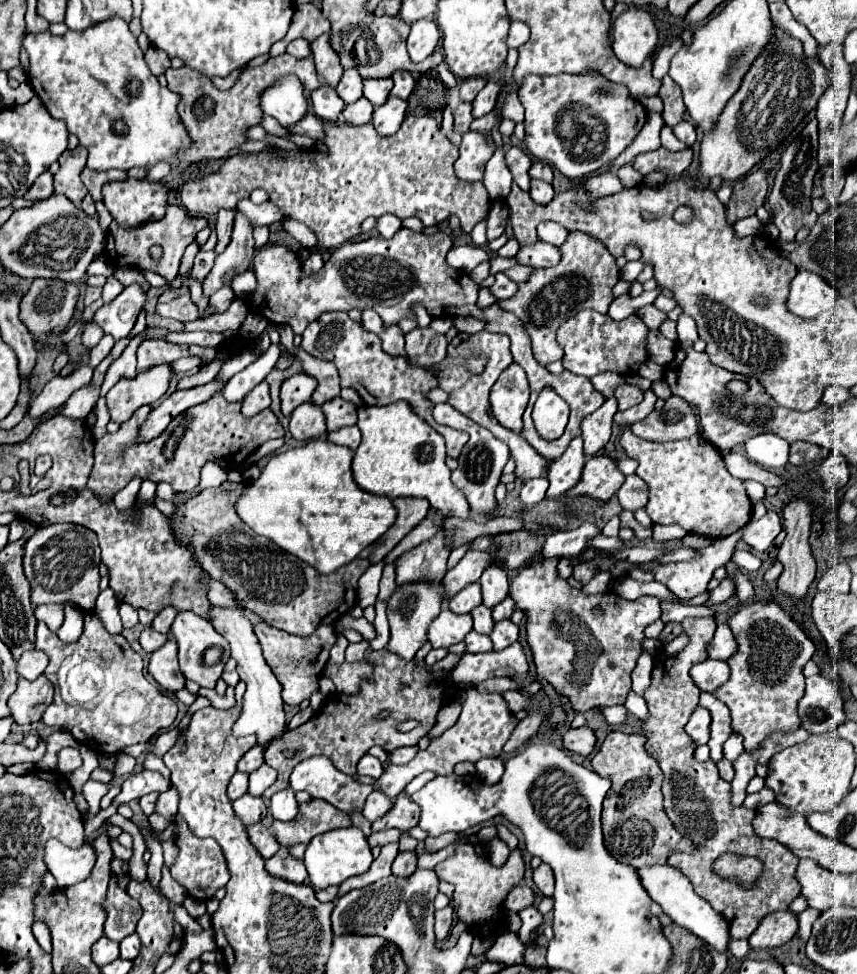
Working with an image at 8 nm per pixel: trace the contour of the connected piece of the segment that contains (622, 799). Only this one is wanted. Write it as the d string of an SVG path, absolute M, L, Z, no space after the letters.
M611 732L601 744L599 752L593 756L593 770L611 780L611 790L603 800L603 836L605 846L619 862L631 864L635 868L665 864L673 852L697 852L699 846L677 832L673 822L663 810L661 782L665 780L657 760L645 750L643 734Z

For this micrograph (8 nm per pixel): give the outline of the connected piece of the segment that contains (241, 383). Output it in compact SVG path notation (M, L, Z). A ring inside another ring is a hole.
M273 344L257 362L249 364L245 370L231 376L223 388L225 400L241 402L249 394L249 390L253 390L259 382L263 382L265 376L275 368L279 356L281 356L281 348L279 348L279 344Z

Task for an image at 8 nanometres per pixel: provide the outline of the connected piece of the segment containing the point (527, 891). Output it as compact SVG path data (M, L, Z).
M515 886L505 900L505 908L511 912L521 912L533 906L533 902L535 902L535 894L529 886Z

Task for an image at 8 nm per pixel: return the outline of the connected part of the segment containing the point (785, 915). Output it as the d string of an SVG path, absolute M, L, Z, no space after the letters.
M777 910L767 914L757 930L751 934L751 948L775 948L789 942L799 930L799 918L791 910Z

